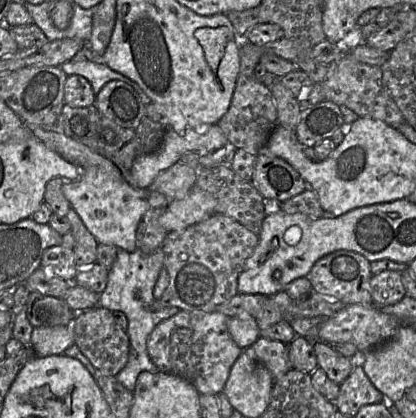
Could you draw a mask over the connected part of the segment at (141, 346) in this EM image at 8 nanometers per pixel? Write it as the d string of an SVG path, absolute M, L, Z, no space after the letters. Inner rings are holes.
M161 248L150 254L140 249L128 252L118 249L116 259L108 270L105 290L100 294L99 306L110 311L120 311L128 320L127 335L129 337L129 356L125 367L116 375L116 379L128 390L133 391L137 377L143 371L159 372L159 368L151 360L147 351L147 340L153 329L162 321L169 319L180 311L177 307L164 307L152 310L155 301L153 289L164 267L164 252Z

